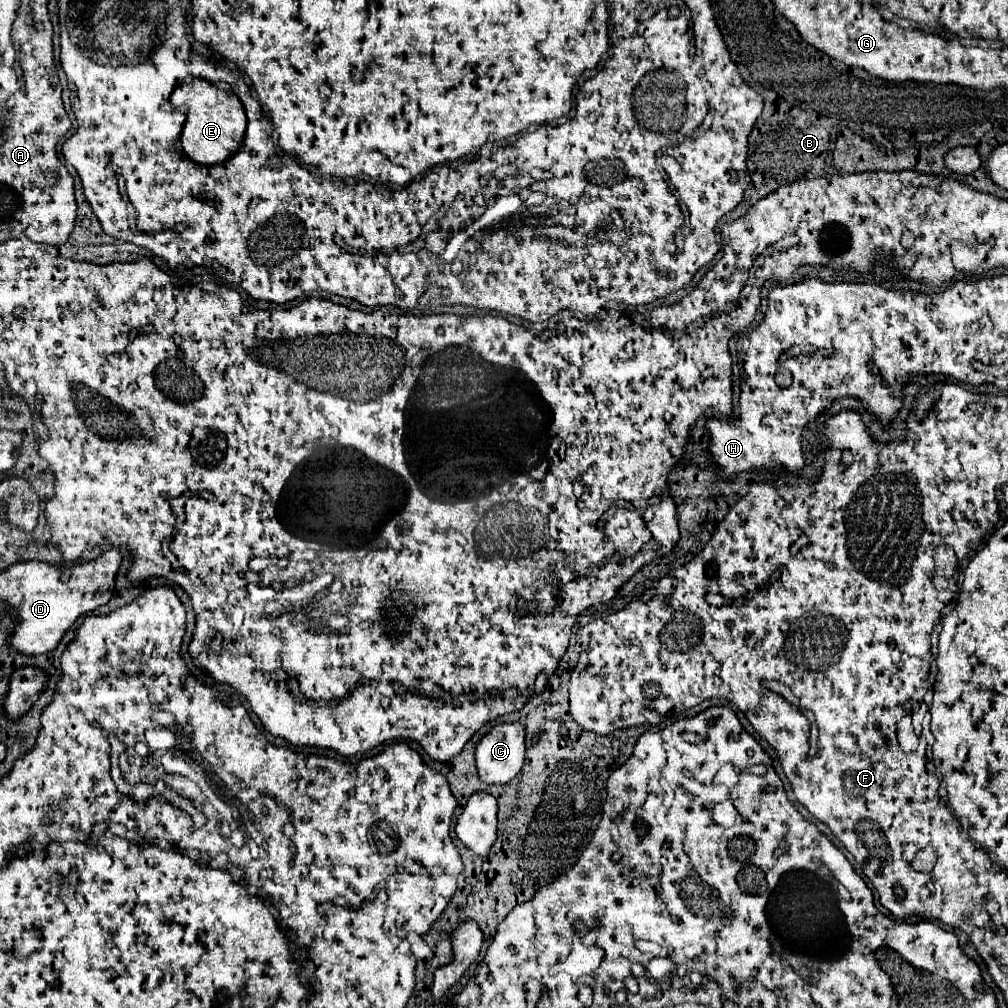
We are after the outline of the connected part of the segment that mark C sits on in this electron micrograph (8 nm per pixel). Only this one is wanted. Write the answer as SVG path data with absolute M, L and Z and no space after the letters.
M521 723L495 725L477 745L477 773L487 785L509 783L525 763L525 729Z

